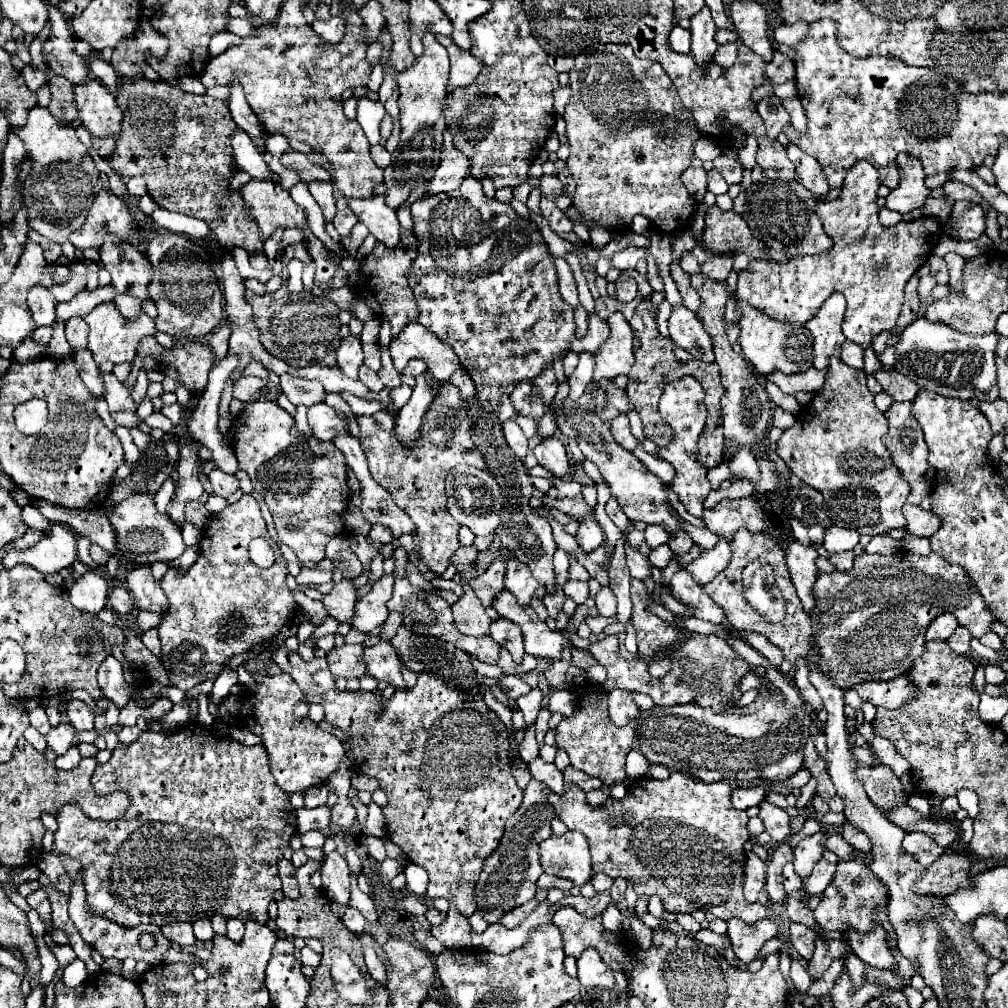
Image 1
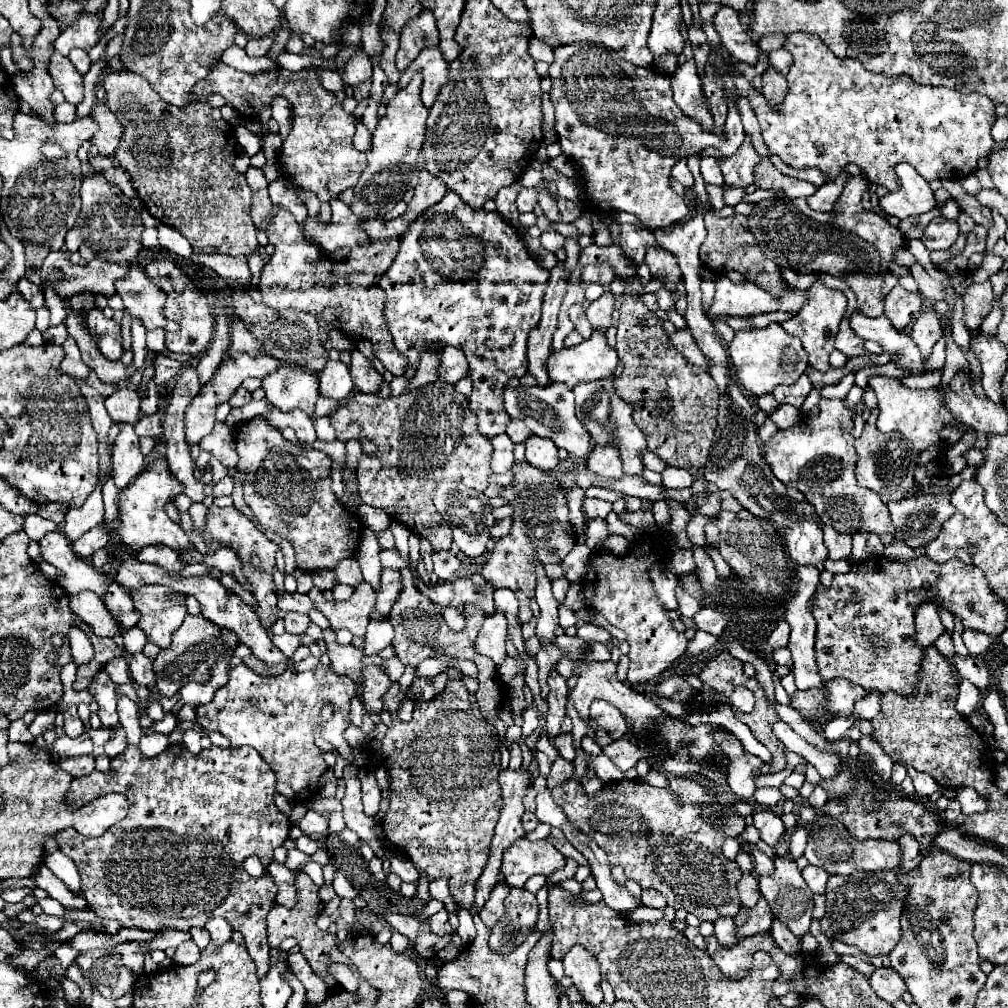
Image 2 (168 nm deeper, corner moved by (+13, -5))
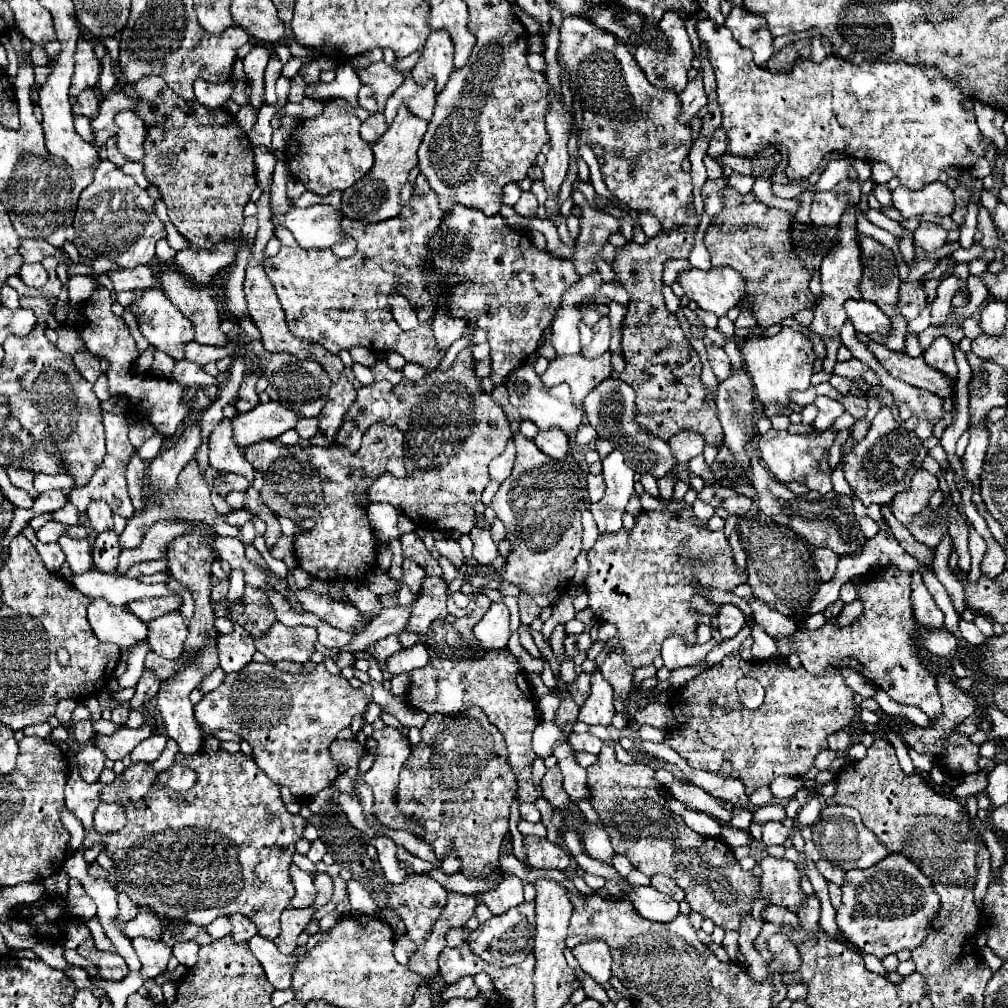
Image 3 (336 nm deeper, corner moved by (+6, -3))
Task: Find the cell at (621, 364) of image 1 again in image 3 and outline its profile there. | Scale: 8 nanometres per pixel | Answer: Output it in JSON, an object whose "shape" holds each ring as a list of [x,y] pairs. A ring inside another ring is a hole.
{"shape":[[[603,354],[597,360],[585,360],[585,356],[561,356],[549,362],[549,368],[541,374],[541,382],[547,388],[557,384],[569,384],[573,404],[583,404],[585,396],[611,376],[611,354]]]}

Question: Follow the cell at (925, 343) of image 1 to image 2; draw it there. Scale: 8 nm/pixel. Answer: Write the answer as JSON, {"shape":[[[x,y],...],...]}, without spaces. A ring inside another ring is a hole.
{"shape":[[[854,312],[854,314],[850,316],[850,328],[852,328],[860,338],[878,342],[878,344],[882,346],[882,350],[890,356],[890,362],[896,362],[900,368],[910,370],[910,372],[916,374],[916,376],[920,376],[920,374],[924,374],[924,372],[930,372],[930,370],[924,370],[924,358],[922,358],[918,346],[912,342],[912,338],[910,338],[908,334],[904,334],[904,332],[894,330],[894,326],[890,326],[890,320],[888,320],[886,316],[866,318],[862,312]]]}

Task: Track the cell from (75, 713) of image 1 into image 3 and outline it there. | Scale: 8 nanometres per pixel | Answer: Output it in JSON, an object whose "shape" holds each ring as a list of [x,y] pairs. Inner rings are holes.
{"shape":[[[81,720],[81,722],[77,722],[77,724],[73,726],[73,736],[75,736],[81,744],[87,742],[87,740],[91,740],[91,738],[95,736],[95,730],[93,730],[91,720]]]}

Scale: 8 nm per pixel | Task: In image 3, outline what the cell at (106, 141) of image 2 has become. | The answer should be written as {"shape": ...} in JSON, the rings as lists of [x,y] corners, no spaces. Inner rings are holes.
{"shape":[[[119,112],[117,114],[117,124],[119,124],[119,132],[117,132],[117,148],[123,152],[123,156],[127,160],[135,160],[141,162],[145,152],[143,152],[143,144],[147,140],[147,126],[141,120],[141,116],[137,112]]]}

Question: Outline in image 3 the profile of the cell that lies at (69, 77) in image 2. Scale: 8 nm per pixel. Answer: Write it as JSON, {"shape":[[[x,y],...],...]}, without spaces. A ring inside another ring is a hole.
{"shape":[[[87,90],[79,94],[79,102],[73,106],[73,116],[87,116],[89,120],[93,120],[99,112],[99,98],[95,90]]]}

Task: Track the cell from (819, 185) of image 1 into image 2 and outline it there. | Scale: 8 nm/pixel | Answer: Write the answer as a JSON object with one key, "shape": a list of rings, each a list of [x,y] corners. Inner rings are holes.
{"shape":[[[840,174],[834,182],[828,182],[828,184],[822,184],[816,194],[808,196],[808,206],[816,212],[830,212],[834,202],[838,200],[838,194],[842,194],[842,182],[846,182],[846,174]]]}

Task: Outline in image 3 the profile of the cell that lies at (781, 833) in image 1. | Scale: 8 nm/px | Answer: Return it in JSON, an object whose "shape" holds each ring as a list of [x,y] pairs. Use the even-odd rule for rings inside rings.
{"shape":[[[767,822],[763,824],[763,844],[773,846],[773,844],[783,844],[789,838],[789,830],[781,822]]]}

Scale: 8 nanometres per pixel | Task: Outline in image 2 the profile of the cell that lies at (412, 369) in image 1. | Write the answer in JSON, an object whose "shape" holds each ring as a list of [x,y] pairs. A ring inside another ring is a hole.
{"shape":[[[448,190],[438,204],[430,206],[408,226],[394,264],[380,280],[380,286],[386,290],[384,316],[394,346],[408,360],[404,378],[412,378],[424,350],[442,350],[446,346],[462,350],[468,360],[468,378],[472,380],[468,406],[478,416],[480,434],[492,438],[506,432],[508,414],[502,412],[502,388],[510,378],[526,374],[526,342],[540,322],[544,284],[546,272],[526,252],[516,228],[504,222],[498,212],[472,210],[458,194]]]}

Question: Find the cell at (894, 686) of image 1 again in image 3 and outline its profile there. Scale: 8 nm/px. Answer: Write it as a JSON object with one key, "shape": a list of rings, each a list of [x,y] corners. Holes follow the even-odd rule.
{"shape":[[[725,656],[713,668],[703,670],[699,676],[689,680],[683,688],[675,690],[669,698],[669,706],[675,716],[675,724],[665,730],[665,744],[671,746],[681,758],[689,762],[693,770],[705,770],[711,774],[721,774],[721,764],[731,762],[733,770],[729,778],[741,780],[747,796],[759,786],[769,786],[777,776],[801,776],[813,768],[815,756],[827,748],[825,732],[837,732],[850,726],[856,714],[854,691],[843,682],[837,668],[829,668],[825,676],[813,676],[805,668],[791,670],[787,658],[773,656],[769,660],[743,660],[741,656]],[[743,676],[753,676],[765,688],[765,700],[757,710],[749,710],[741,704],[737,694],[737,680]]]}

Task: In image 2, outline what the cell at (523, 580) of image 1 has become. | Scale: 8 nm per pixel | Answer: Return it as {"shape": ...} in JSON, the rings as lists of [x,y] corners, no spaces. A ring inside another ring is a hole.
{"shape":[[[562,458],[558,462],[558,466],[554,470],[536,470],[528,464],[520,466],[520,464],[514,464],[514,480],[500,492],[500,496],[514,506],[514,526],[510,530],[508,536],[500,538],[496,542],[496,548],[492,550],[488,562],[484,564],[482,568],[482,576],[494,586],[494,588],[510,588],[510,590],[522,590],[528,598],[534,596],[534,588],[536,588],[535,567],[540,563],[544,566],[546,575],[550,580],[555,580],[564,576],[560,562],[562,558],[574,548],[574,530],[568,522],[568,504],[566,504],[566,498],[564,494],[560,492],[560,488],[574,488],[576,486],[576,470],[574,470],[574,460],[572,458]]]}

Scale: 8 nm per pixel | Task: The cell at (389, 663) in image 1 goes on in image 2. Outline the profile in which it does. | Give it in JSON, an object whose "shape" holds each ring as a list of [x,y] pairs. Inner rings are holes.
{"shape":[[[324,630],[324,640],[328,644],[328,654],[330,654],[330,666],[334,668],[334,672],[338,674],[346,674],[354,684],[362,684],[364,676],[362,676],[362,670],[366,668],[360,660],[366,656],[364,650],[348,644],[348,646],[342,646],[336,642],[336,636],[334,636],[334,630]]]}

